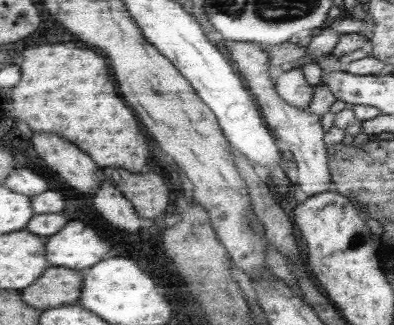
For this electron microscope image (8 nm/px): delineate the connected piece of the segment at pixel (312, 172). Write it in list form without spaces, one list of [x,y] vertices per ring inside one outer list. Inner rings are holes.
[[[222,41],[221,48],[230,54],[230,59],[237,63],[238,71],[246,77],[246,84],[250,87],[250,92],[258,99],[261,105],[262,116],[266,117],[270,131],[278,137],[287,150],[292,152],[292,157],[296,161],[298,177],[296,177],[296,187],[302,189],[308,196],[318,195],[327,191],[335,191],[335,184],[330,181],[328,171],[329,153],[326,153],[326,143],[324,143],[324,128],[320,118],[304,109],[288,104],[278,95],[276,84],[269,77],[270,69],[269,55],[262,45],[250,42],[230,42]]]

